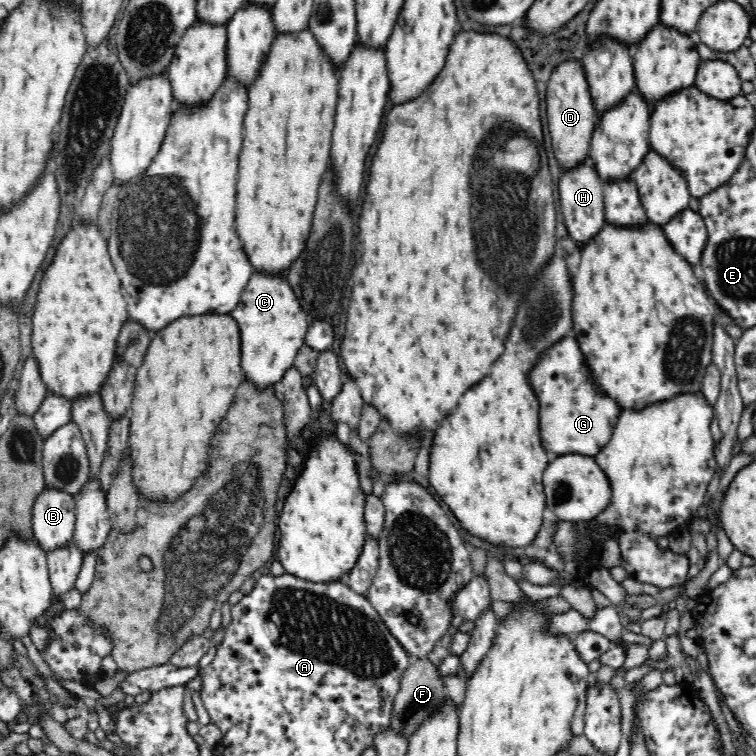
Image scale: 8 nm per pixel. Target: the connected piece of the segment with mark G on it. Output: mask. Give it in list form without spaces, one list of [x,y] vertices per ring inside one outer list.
[[[564,336],[560,342],[544,348],[544,352],[538,352],[535,358],[536,364],[528,368],[528,382],[540,402],[540,436],[544,448],[556,454],[598,454],[612,436],[618,408],[594,386],[578,342],[572,336]]]

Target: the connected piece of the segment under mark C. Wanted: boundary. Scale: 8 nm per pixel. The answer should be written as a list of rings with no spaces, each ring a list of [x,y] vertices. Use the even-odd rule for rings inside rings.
[[[252,275],[231,318],[239,334],[243,382],[253,388],[255,394],[272,394],[274,386],[280,384],[294,366],[309,331],[305,312],[298,306],[287,279]]]

